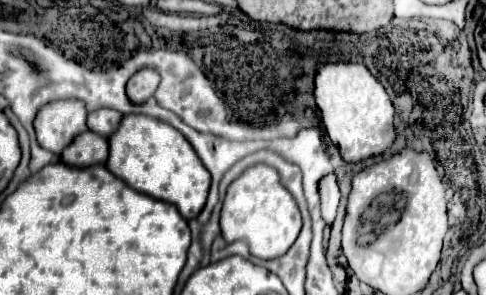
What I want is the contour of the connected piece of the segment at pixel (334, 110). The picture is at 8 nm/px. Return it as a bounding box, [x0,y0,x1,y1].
[314,63,396,163]

